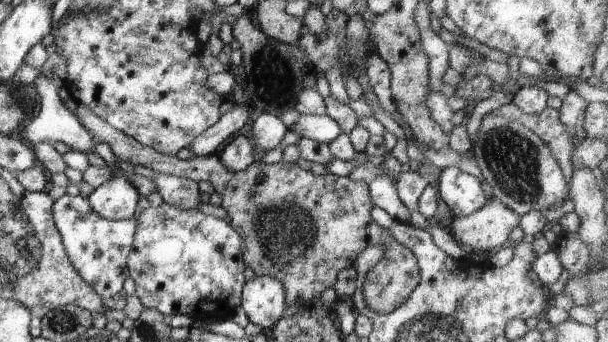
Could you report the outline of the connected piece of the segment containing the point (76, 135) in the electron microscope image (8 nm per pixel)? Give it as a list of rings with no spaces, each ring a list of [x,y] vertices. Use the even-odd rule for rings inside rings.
[[[41,73],[34,81],[32,88],[39,93],[39,98],[41,98],[39,100],[41,112],[35,116],[34,120],[29,120],[25,128],[21,128],[22,138],[31,144],[31,146],[46,141],[50,141],[51,143],[61,141],[70,146],[73,151],[79,151],[84,154],[87,154],[90,150],[94,152],[94,138],[89,133],[89,130],[82,126],[78,117],[64,105],[64,100],[59,97],[59,91],[61,90],[59,84],[53,78],[47,78],[47,76]]]

